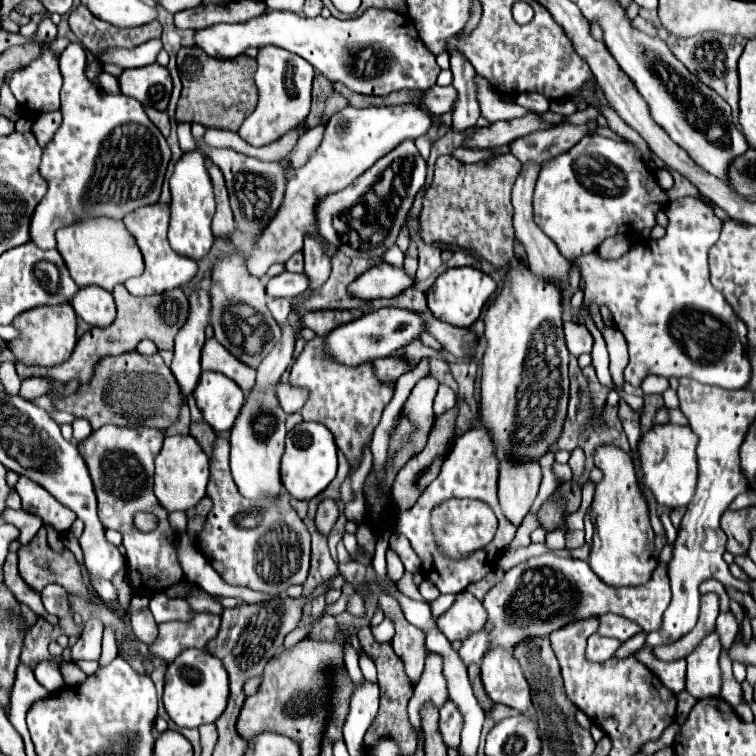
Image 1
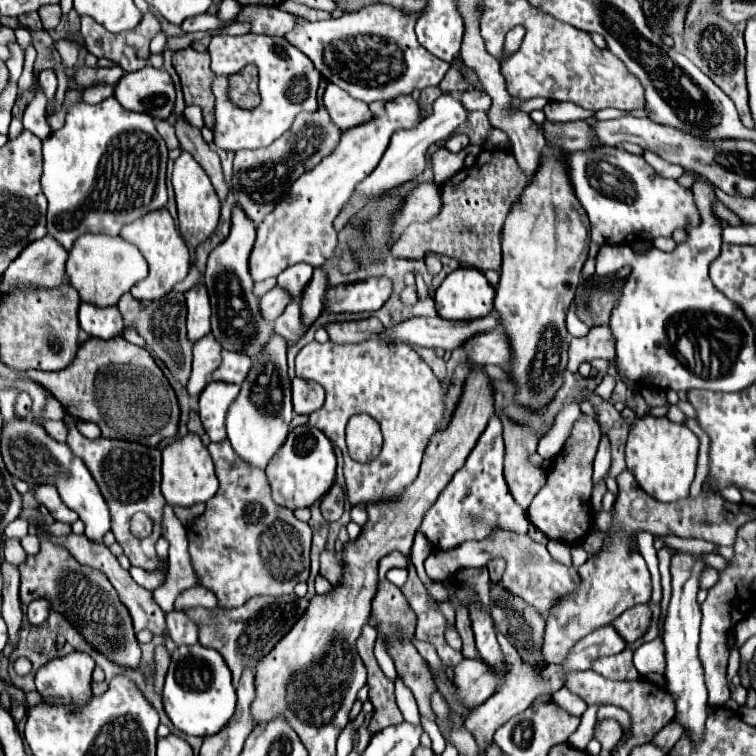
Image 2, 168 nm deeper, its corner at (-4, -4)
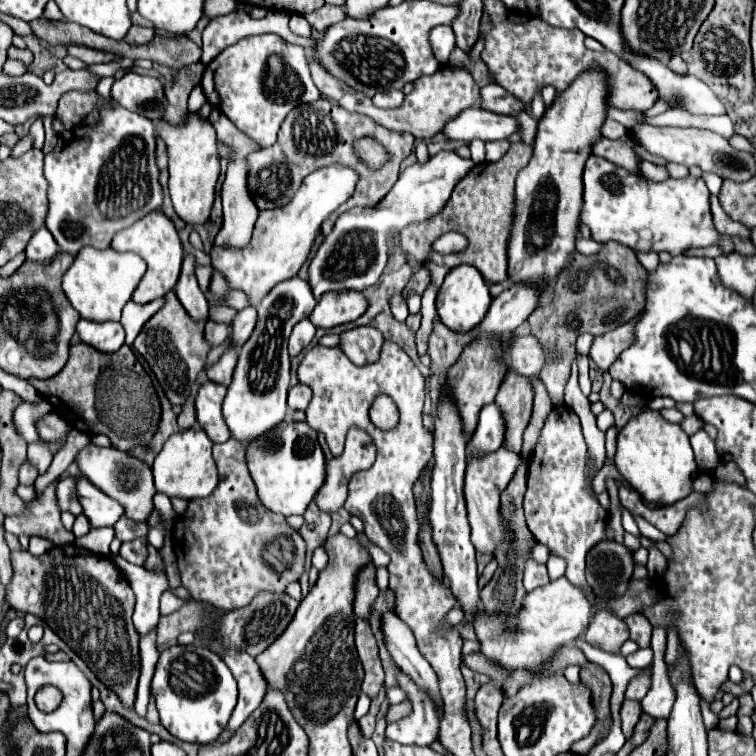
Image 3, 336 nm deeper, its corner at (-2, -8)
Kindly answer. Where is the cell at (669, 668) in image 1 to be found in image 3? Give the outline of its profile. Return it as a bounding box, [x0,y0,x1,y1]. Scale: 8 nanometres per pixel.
[627,648,653,668]

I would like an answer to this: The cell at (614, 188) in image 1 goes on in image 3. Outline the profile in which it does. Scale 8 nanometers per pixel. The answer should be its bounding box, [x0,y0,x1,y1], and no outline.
[581,158,721,256]

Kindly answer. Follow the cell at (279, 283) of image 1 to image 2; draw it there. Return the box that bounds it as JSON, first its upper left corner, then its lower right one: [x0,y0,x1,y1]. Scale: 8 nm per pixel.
[259,286,289,322]

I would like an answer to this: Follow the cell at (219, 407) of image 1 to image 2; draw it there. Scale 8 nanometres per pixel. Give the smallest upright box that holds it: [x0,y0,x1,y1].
[199,382,239,442]

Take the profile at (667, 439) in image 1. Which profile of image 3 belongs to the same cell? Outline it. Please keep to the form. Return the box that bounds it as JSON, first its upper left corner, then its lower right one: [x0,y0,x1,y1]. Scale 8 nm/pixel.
[615,410,697,506]

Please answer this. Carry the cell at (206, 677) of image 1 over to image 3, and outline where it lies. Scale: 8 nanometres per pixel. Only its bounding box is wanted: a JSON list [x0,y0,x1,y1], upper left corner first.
[151,642,237,744]

